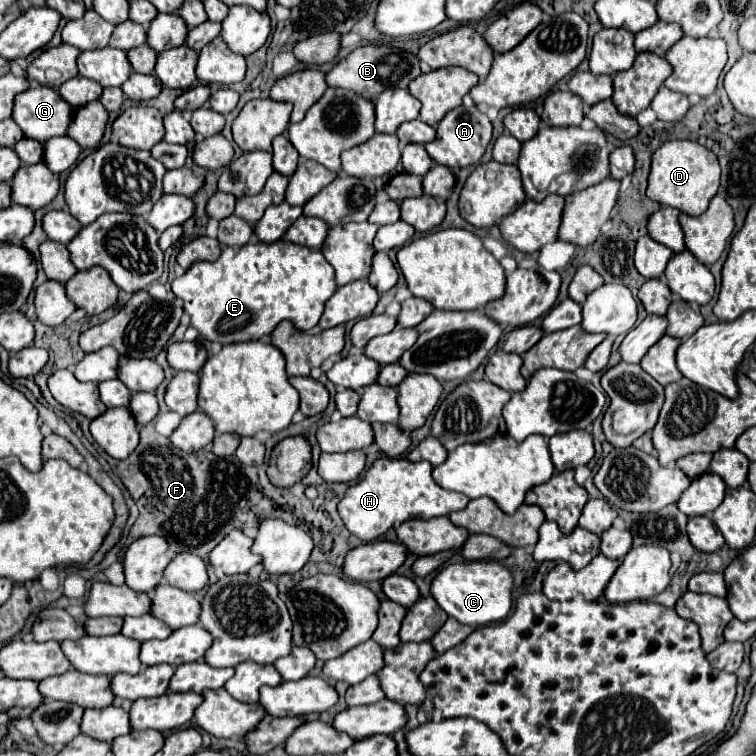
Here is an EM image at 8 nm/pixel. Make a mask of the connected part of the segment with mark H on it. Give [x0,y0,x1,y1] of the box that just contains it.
[337,456,469,542]

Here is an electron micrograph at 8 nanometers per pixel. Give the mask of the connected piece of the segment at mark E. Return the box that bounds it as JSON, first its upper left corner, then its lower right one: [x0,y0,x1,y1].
[171,240,337,344]

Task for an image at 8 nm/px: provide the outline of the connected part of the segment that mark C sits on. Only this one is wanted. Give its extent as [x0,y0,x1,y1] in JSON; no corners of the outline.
[431,560,513,626]

